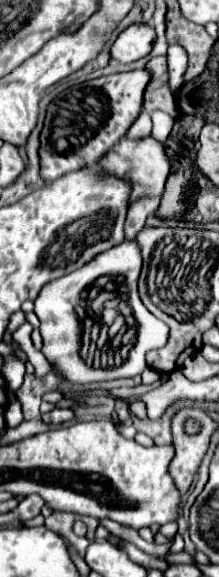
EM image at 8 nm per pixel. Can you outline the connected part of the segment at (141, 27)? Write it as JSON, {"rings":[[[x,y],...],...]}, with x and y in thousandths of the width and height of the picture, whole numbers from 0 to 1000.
{"rings":[[[616,40],[543,57],[507,81],[507,99],[553,109],[598,109],[662,99],[708,75],[708,50],[680,40]]]}

